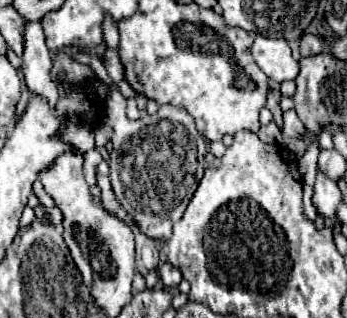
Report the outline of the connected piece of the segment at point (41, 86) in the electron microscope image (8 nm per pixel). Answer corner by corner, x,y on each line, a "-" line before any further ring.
39,21
27,23
25,29
25,53
23,53
23,71
25,83
33,95
43,95
51,105
57,103
57,87
49,75
51,53
45,47
45,37

